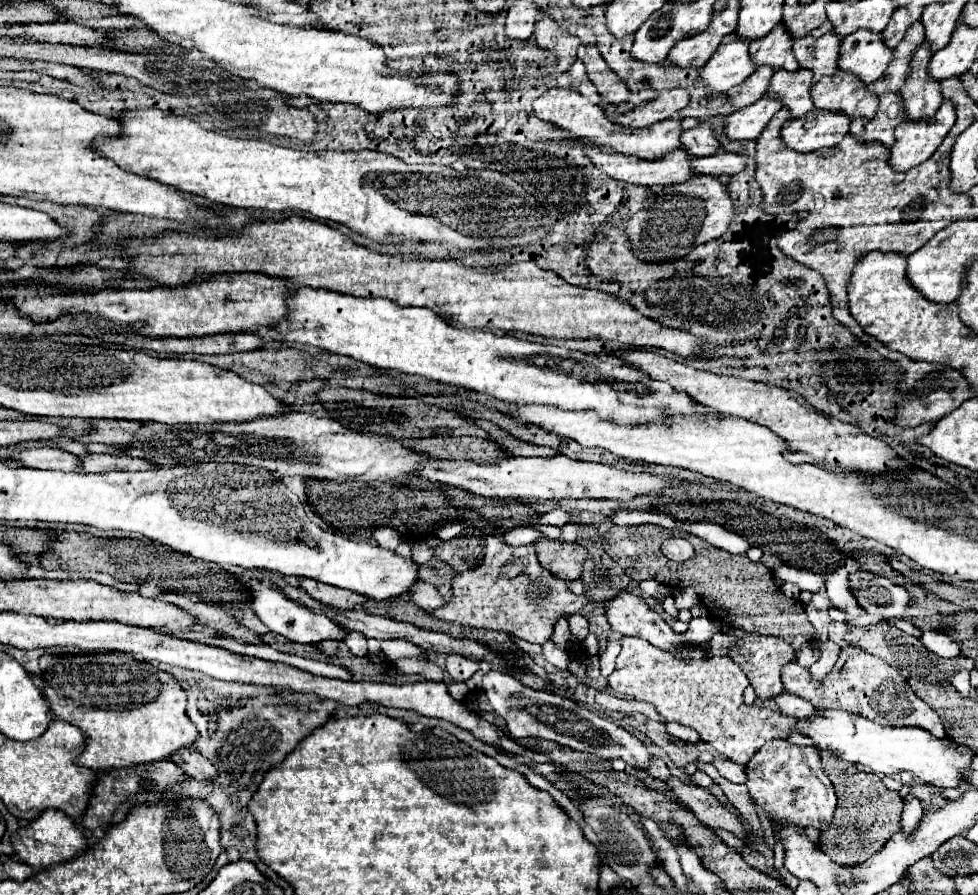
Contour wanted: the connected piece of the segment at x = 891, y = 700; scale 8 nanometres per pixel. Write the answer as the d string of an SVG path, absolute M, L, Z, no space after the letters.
M846 646L840 652L838 664L826 676L822 684L810 682L810 672L800 668L796 662L790 662L782 668L782 684L784 690L808 700L816 710L846 710L852 714L862 714L868 720L882 724L882 726L920 726L930 730L934 736L944 736L944 726L940 716L920 700L904 676L898 674L896 668L888 666L884 660L864 652L856 646Z

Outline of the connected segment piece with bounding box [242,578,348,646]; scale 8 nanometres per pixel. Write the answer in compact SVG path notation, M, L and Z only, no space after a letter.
M242 578L242 580L248 588L248 592L252 594L252 610L274 634L280 634L292 642L310 644L310 646L316 646L322 640L344 640L348 636L348 630L342 624L328 618L324 612L316 614L312 608L290 600L284 592L280 592L280 588L276 588L276 586L272 588L272 586L268 586L268 582L260 584L260 580L252 580L252 578Z

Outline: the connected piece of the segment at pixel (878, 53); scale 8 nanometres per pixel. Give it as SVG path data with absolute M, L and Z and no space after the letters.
M860 28L844 38L840 50L840 68L856 74L862 82L870 84L880 78L892 62L894 50L884 44L880 32Z

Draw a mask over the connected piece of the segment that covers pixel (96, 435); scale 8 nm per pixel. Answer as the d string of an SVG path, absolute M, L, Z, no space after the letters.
M92 420L96 432L82 436L80 442L104 442L104 444L118 444L126 446L132 444L134 434L142 428L142 422L132 420Z

